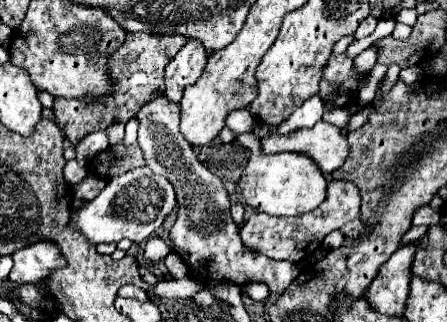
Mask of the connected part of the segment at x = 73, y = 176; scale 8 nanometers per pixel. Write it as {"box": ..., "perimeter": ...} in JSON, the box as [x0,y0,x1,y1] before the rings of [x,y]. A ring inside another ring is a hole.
{"box":[64,167,86,187],"perimeter":[[[64,167],[64,179],[66,179],[72,187],[78,185],[84,177],[86,177],[86,169],[84,169],[84,167]]]}

